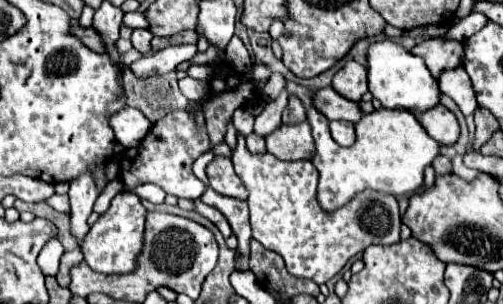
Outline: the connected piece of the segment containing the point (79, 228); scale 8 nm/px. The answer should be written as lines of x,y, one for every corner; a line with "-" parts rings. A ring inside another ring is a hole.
88,173
70,181
70,191
68,191
68,197
70,197
70,231
76,237
78,245
82,245
86,231
90,231
88,217
92,213
92,207
94,207
98,193
100,191
96,189
94,179

